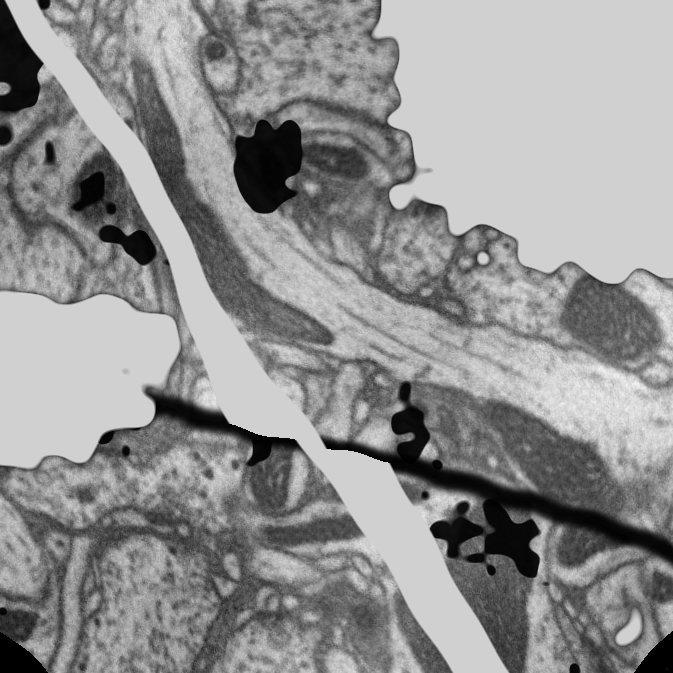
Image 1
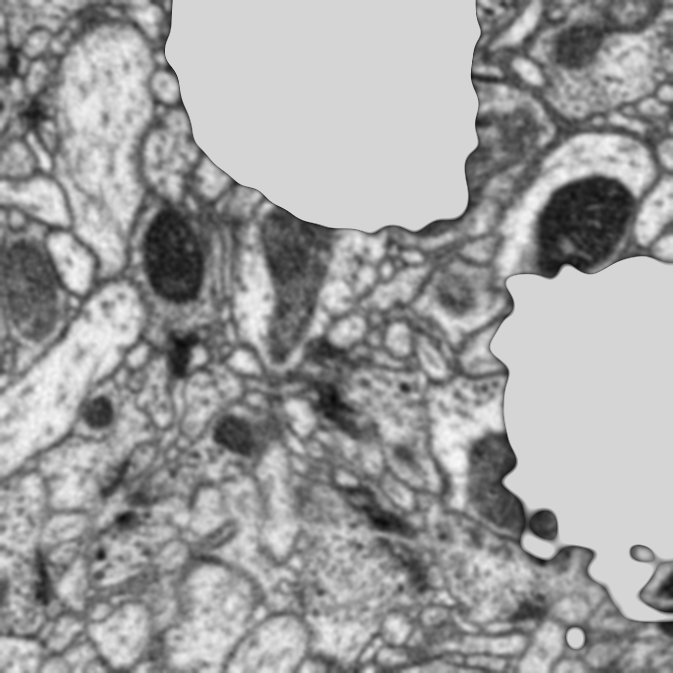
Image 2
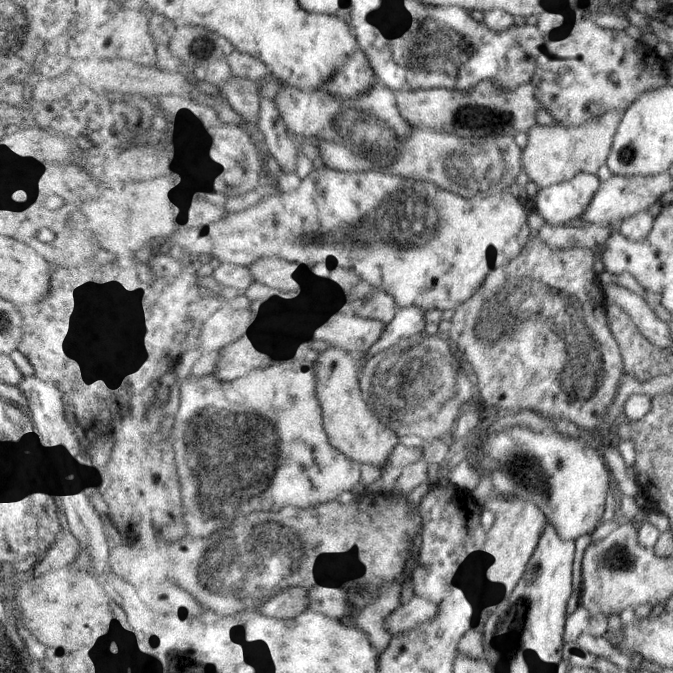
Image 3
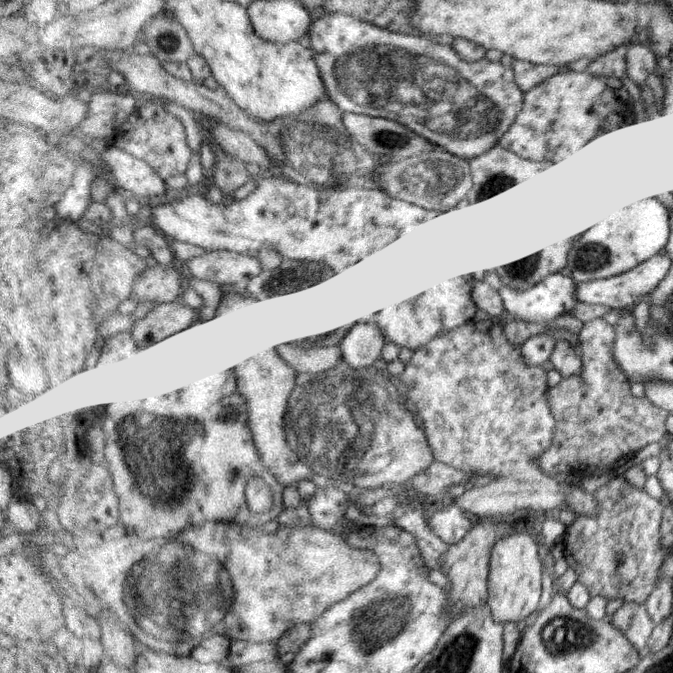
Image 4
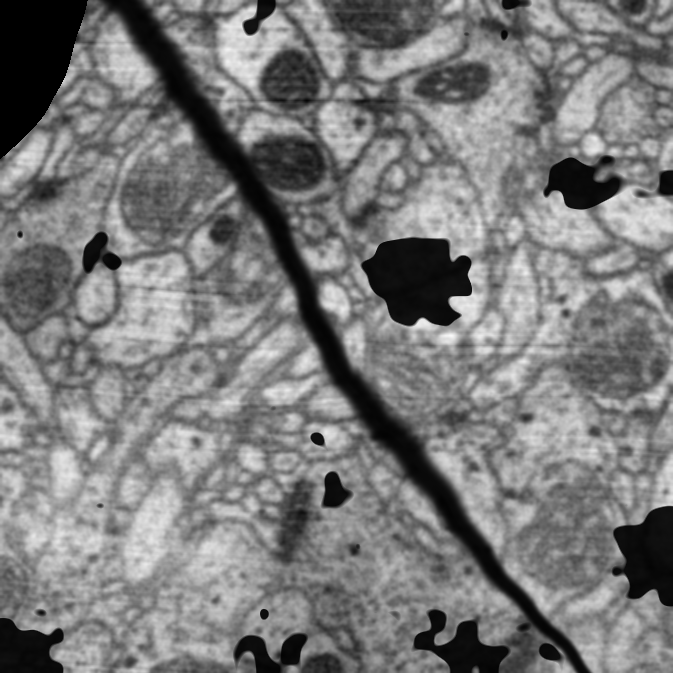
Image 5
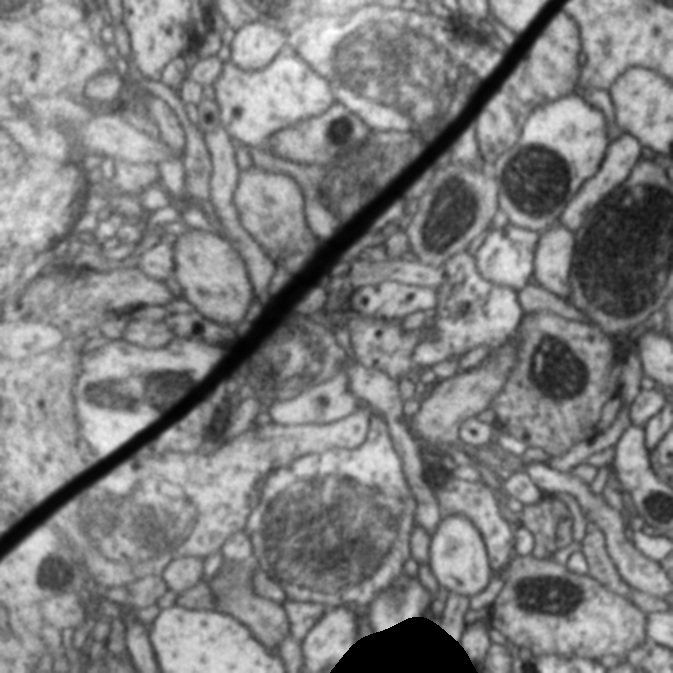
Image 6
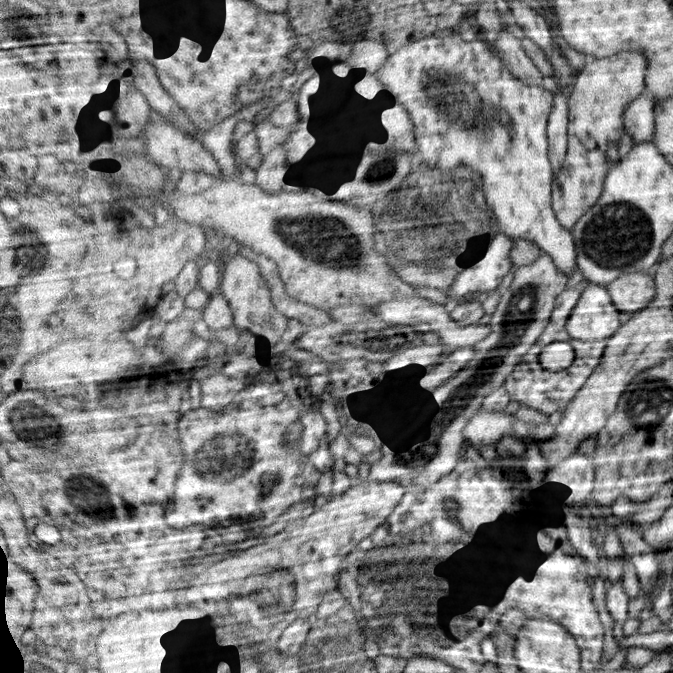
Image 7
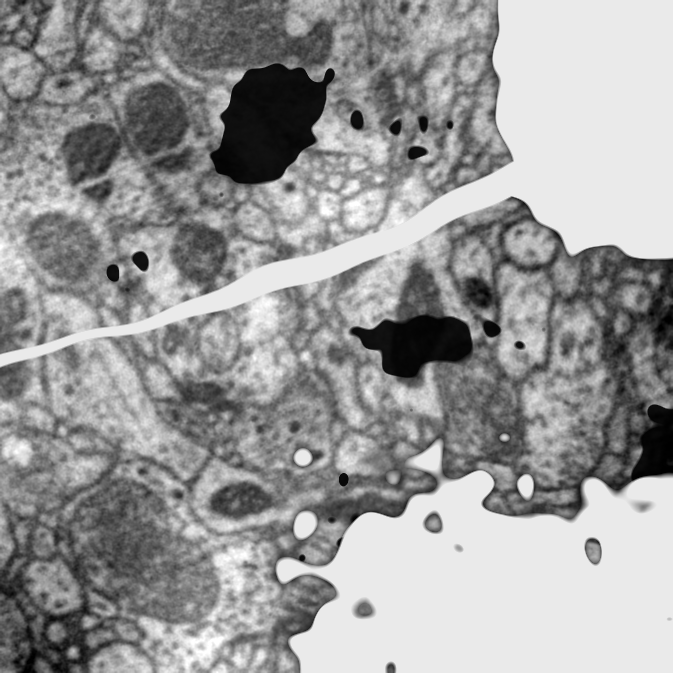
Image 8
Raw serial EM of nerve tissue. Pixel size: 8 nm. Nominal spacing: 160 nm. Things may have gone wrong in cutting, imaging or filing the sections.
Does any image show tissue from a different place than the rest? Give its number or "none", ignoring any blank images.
1

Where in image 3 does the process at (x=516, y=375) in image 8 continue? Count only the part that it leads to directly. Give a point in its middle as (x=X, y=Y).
(x=306, y=49)

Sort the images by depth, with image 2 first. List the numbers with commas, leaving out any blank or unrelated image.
2, 3, 4, 5, 6, 7, 8

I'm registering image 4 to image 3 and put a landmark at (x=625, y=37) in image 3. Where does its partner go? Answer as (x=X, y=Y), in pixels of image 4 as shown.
(x=600, y=88)

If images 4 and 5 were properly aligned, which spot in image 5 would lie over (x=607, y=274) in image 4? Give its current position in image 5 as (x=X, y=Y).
(x=310, y=64)

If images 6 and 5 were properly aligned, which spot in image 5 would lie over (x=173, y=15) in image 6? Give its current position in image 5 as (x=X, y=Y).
(x=59, y=387)

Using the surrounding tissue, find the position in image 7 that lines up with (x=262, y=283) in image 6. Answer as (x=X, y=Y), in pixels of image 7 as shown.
(x=301, y=313)

